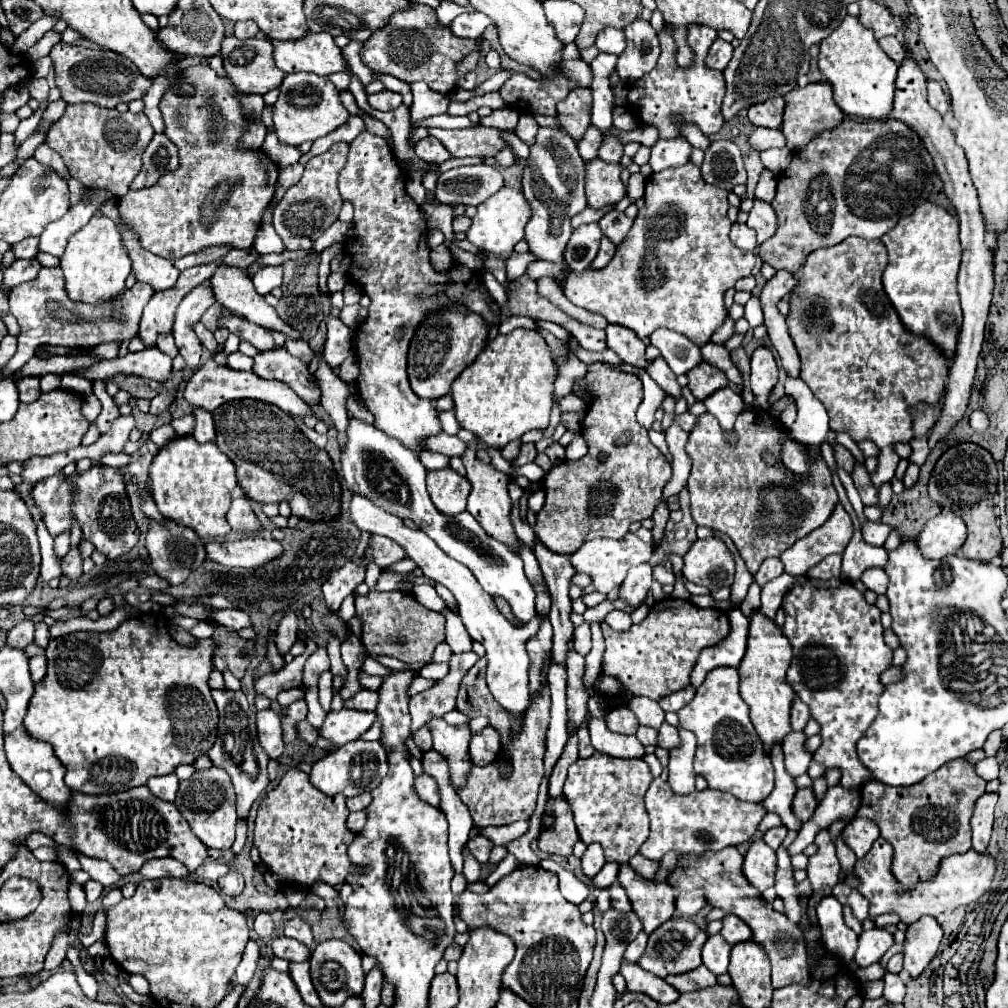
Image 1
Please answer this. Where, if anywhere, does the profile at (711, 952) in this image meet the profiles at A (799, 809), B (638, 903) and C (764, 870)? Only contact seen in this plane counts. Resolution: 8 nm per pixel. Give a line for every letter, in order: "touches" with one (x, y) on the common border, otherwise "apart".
A: apart
B: apart
C: apart

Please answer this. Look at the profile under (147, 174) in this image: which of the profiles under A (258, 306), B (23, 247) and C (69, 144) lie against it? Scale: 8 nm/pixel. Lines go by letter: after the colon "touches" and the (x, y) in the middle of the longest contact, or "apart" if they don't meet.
A: apart
B: apart
C: touches (141, 161)

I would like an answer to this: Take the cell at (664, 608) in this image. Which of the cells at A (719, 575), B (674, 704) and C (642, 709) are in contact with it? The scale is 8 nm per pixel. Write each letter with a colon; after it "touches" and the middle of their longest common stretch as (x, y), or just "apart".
A: apart
B: touches (673, 692)
C: touches (643, 696)

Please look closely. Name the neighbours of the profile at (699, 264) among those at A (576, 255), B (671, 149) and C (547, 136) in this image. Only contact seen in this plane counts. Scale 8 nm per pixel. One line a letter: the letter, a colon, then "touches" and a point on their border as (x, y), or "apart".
A: touches (582, 271)
B: touches (672, 168)
C: touches (566, 279)

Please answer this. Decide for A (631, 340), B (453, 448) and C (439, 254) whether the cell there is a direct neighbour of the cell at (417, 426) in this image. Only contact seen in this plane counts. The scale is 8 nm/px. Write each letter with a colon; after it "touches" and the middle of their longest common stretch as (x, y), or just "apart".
A: touches (605, 339)
B: touches (432, 437)
C: touches (433, 268)

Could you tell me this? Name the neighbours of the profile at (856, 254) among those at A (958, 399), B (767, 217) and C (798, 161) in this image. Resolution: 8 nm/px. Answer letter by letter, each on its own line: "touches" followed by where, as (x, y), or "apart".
A: touches (944, 384)
B: apart
C: touches (835, 245)

